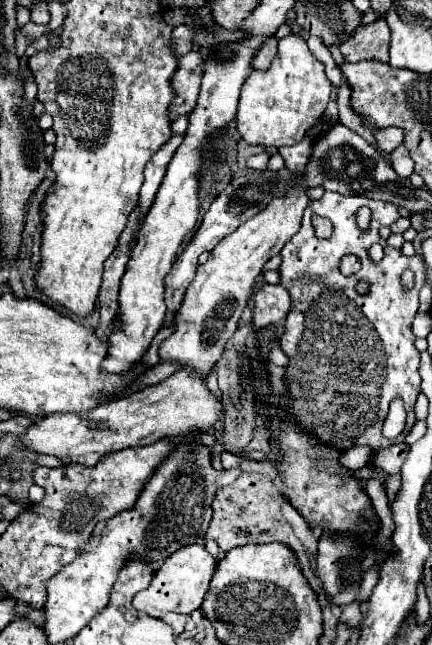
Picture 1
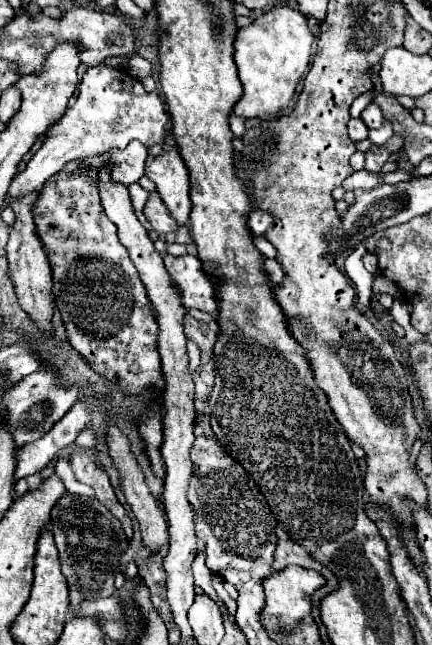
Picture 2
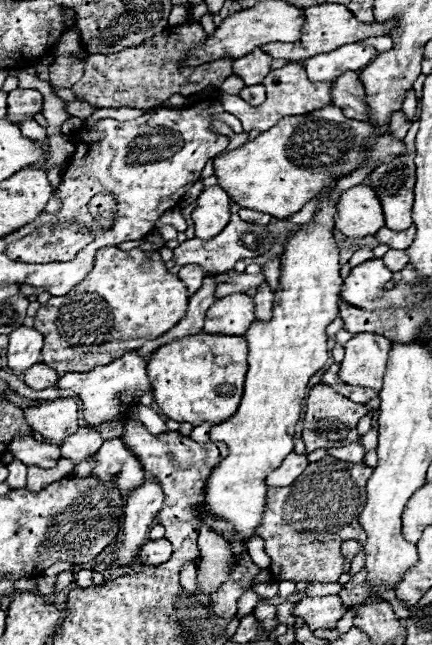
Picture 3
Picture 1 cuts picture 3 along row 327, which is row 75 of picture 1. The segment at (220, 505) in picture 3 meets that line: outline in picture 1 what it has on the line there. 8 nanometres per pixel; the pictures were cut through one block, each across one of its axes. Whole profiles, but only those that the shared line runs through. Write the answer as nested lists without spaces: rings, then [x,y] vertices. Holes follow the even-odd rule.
[[[290,34],[278,42],[278,54],[270,70],[254,70],[244,82],[240,106],[236,114],[236,128],[242,138],[256,146],[290,146],[298,144],[312,128],[318,126],[328,106],[332,82],[324,72],[324,64],[312,56],[306,40]]]

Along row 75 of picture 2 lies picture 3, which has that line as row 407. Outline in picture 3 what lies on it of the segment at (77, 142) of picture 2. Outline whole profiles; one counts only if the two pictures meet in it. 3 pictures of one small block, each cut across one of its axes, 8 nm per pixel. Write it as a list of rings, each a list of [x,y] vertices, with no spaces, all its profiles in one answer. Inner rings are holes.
[[[134,350],[134,352],[128,352],[128,354],[112,360],[106,366],[94,368],[92,372],[64,374],[58,380],[58,388],[74,390],[84,402],[84,418],[92,426],[96,426],[96,424],[102,424],[102,422],[108,422],[116,416],[126,414],[130,410],[130,406],[140,402],[140,396],[146,390],[150,390],[150,382],[148,382],[148,374],[146,374],[146,362]]]

